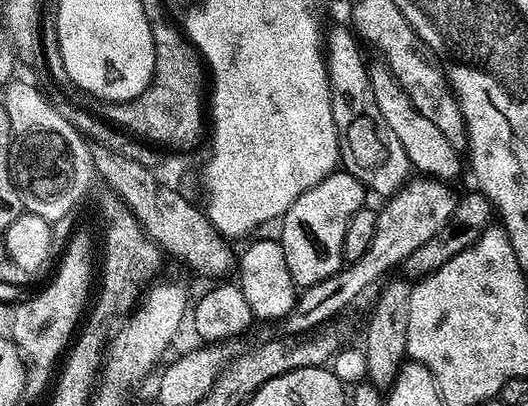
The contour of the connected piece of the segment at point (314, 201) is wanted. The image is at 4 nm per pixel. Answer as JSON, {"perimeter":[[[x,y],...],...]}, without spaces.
{"perimeter":[[[337,169],[318,181],[318,185],[306,189],[306,193],[302,193],[282,216],[278,242],[286,253],[286,266],[290,268],[290,277],[296,282],[297,288],[312,287],[318,281],[326,281],[326,277],[338,273],[345,266],[346,233],[354,213],[365,206],[364,195],[364,184],[350,172]]]}

